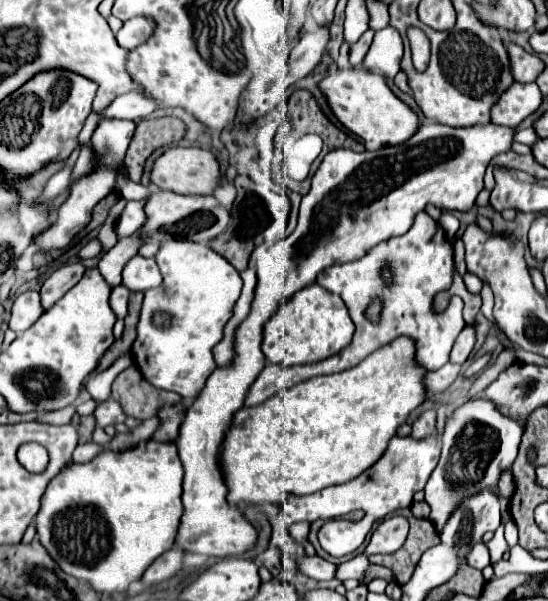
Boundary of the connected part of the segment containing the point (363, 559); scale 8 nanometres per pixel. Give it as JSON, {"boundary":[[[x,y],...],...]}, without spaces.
{"boundary":[[[358,554],[358,556],[354,556],[352,560],[348,560],[348,562],[344,562],[344,564],[338,566],[336,578],[338,578],[340,582],[344,582],[344,580],[348,580],[348,578],[356,578],[360,584],[366,584],[364,580],[366,580],[366,570],[368,570],[368,566],[370,566],[368,556],[366,556],[366,554]]]}

